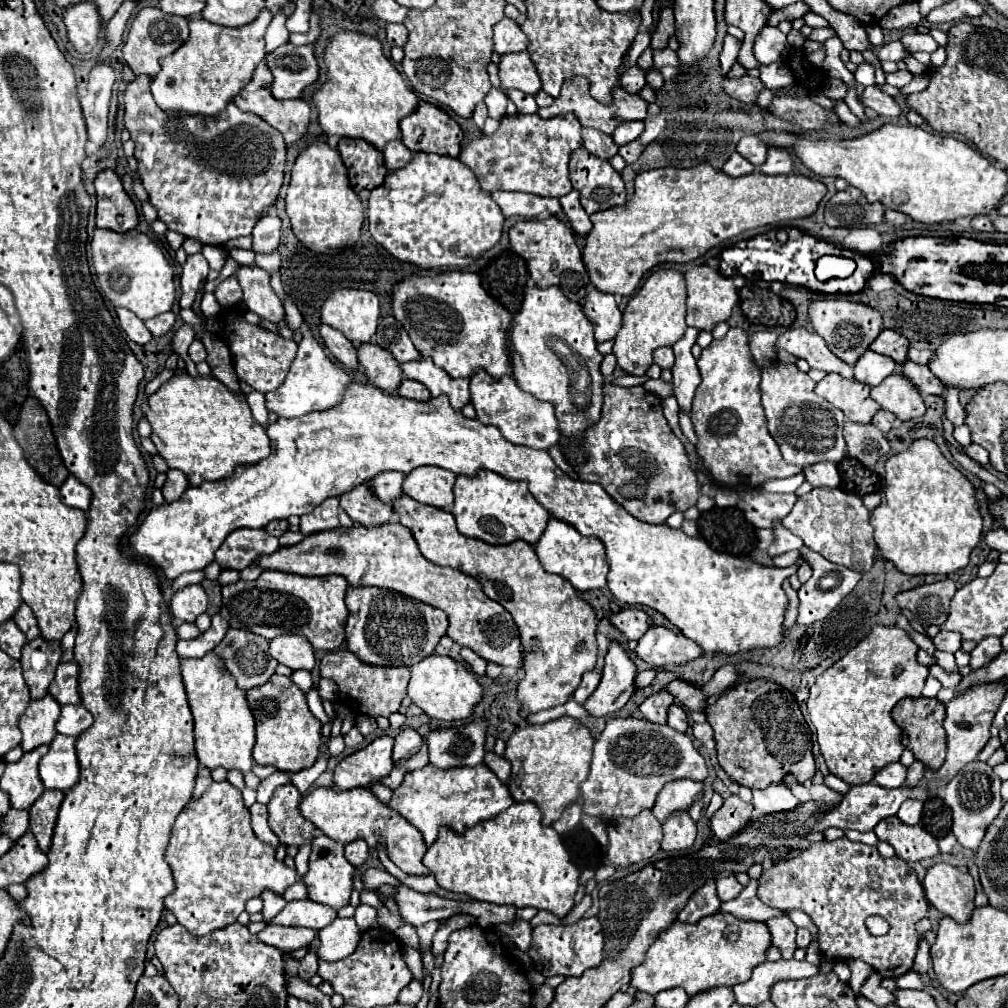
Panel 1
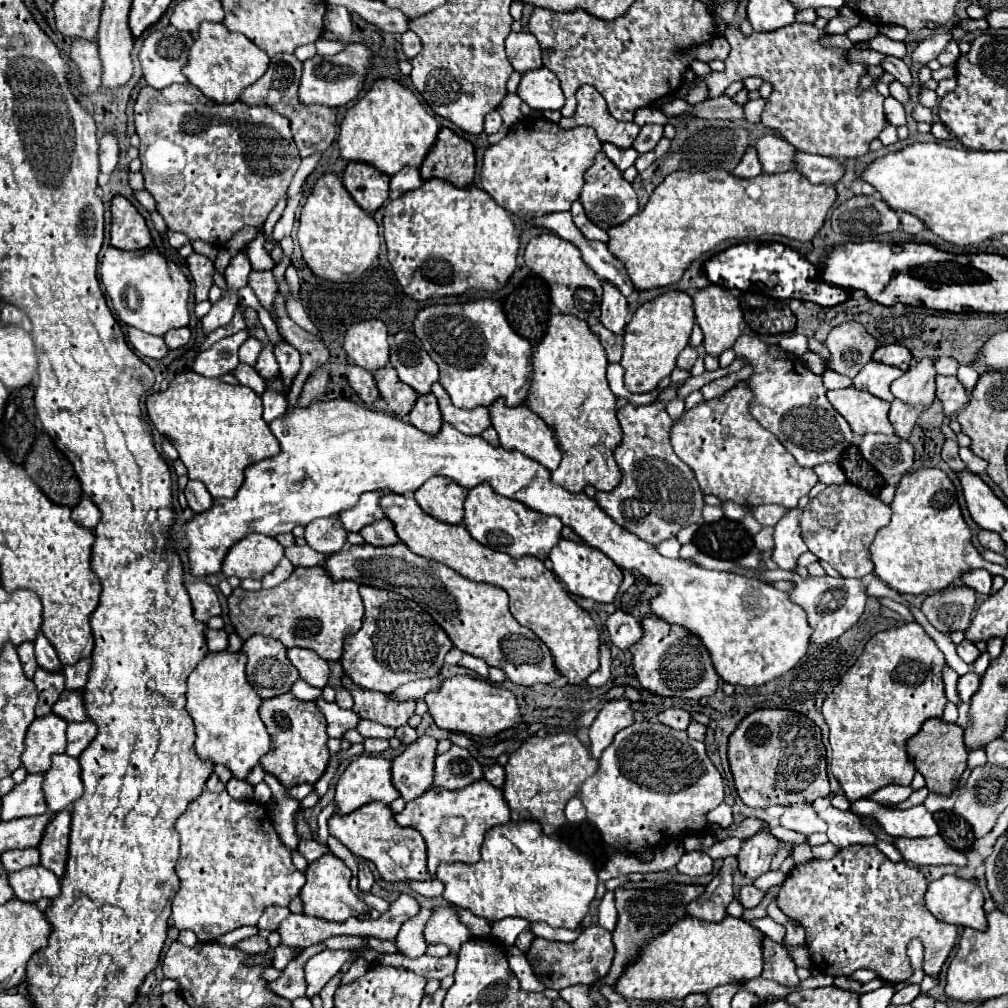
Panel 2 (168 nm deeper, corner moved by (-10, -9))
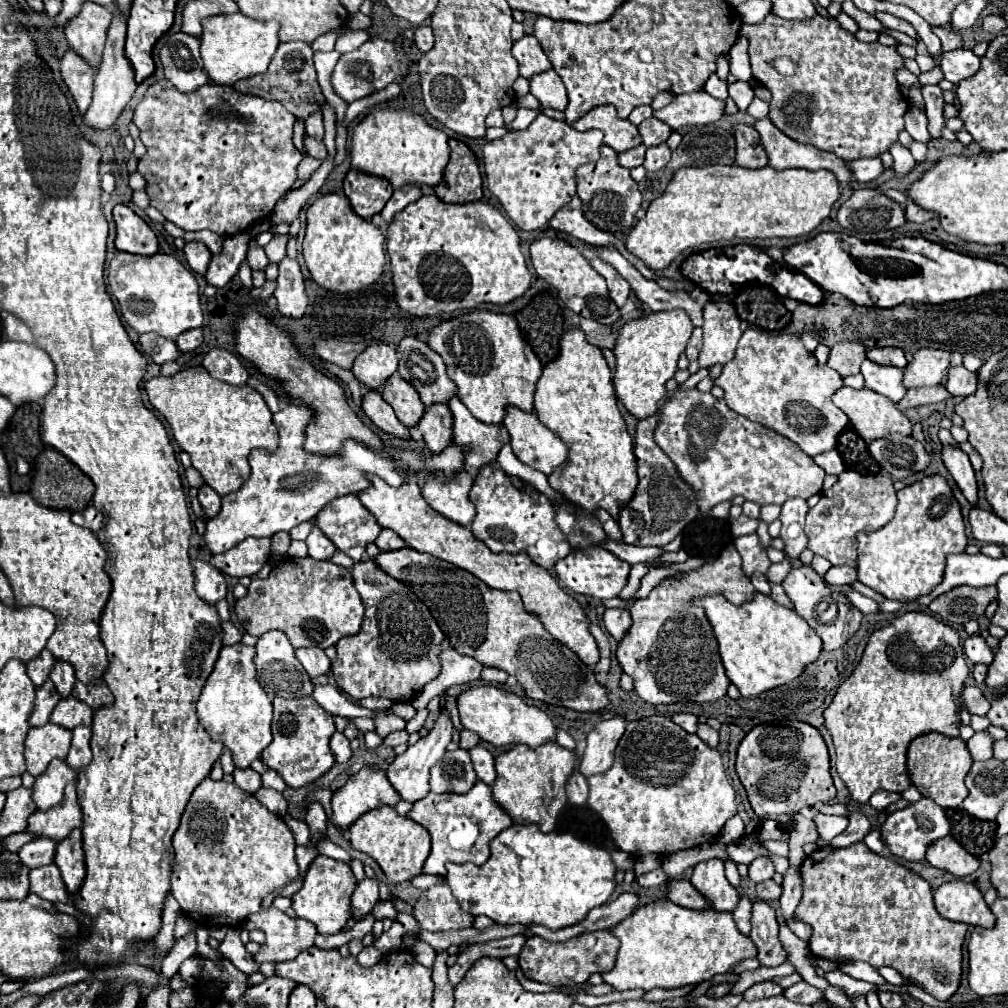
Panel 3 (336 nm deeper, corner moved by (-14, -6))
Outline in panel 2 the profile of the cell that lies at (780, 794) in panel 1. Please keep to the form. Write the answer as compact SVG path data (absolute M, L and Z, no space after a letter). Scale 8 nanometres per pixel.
M796 804L788 806L784 816L780 818L780 824L788 830L800 832L800 834L814 834L814 832L826 832L828 824L818 818L818 814L812 810L810 804Z

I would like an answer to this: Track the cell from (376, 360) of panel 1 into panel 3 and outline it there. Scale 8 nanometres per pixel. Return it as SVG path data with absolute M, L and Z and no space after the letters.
M396 373L386 379L382 387L382 397L394 409L400 423L406 427L418 425L420 417L424 415L424 403L420 403L416 389L412 387L412 383L404 383L404 379L400 379L400 375Z

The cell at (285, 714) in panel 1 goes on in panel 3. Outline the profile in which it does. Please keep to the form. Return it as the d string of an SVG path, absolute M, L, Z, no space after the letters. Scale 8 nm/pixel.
M274 697L274 719L272 719L272 743L262 751L260 759L274 771L282 775L286 785L298 789L320 775L324 775L334 765L334 755L328 747L330 735L334 733L334 715L326 713L312 697L302 699L282 699Z

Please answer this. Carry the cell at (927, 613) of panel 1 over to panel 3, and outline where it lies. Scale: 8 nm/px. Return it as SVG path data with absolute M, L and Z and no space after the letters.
M956 587L948 593L938 595L928 609L946 623L964 625L966 621L978 619L990 601L996 599L996 587Z

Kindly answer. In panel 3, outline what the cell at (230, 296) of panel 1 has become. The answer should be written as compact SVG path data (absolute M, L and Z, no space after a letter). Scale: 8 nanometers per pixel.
M254 241L250 243L250 247L248 247L248 257L246 257L246 261L248 261L248 265L250 265L250 269L252 271L264 271L266 267L268 267L268 257L264 255L264 249L260 247L260 245L256 245Z

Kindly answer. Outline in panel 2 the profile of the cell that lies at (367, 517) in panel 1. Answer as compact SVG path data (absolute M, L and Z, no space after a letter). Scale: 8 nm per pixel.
M386 518L380 520L380 522L376 522L376 524L366 526L360 534L372 546L392 546L392 544L398 544L400 542L398 534L392 528L392 522L386 520Z

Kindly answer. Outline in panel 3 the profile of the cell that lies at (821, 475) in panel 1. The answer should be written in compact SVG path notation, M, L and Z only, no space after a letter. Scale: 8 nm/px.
M832 449L832 451L824 453L824 455L816 455L814 461L816 461L816 465L820 465L826 471L826 475L840 475L844 471L842 457L840 457L840 453L836 449Z

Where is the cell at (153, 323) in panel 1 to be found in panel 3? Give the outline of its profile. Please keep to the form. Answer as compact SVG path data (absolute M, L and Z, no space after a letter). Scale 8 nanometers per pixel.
M192 329L192 331L184 331L182 335L176 337L176 345L180 351L192 351L202 343L202 329Z

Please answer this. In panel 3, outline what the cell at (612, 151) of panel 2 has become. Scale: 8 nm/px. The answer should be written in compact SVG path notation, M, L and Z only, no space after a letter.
M638 145L638 147L632 147L628 151L622 151L618 153L618 163L626 169L632 169L632 167L638 167L644 163L644 153L646 153L646 147L644 145Z

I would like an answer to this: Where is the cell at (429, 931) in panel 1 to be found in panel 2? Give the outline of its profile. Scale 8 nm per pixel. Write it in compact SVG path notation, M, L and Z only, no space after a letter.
M452 904L436 906L428 918L424 929L424 938L428 944L446 944L452 954L460 950L464 942L472 938L472 932L460 922L458 910Z

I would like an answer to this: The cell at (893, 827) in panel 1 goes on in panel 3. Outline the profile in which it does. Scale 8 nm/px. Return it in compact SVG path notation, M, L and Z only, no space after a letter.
M950 835L944 839L934 841L932 845L928 845L926 851L926 861L938 869L950 871L956 877L964 877L970 875L978 869L980 861L978 857L970 855L960 843L956 843Z

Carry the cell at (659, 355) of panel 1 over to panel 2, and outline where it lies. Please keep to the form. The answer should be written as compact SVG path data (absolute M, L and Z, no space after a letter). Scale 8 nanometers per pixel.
M686 346L680 354L678 354L678 368L684 368L684 370L692 370L696 358L700 356L700 352L692 346Z

